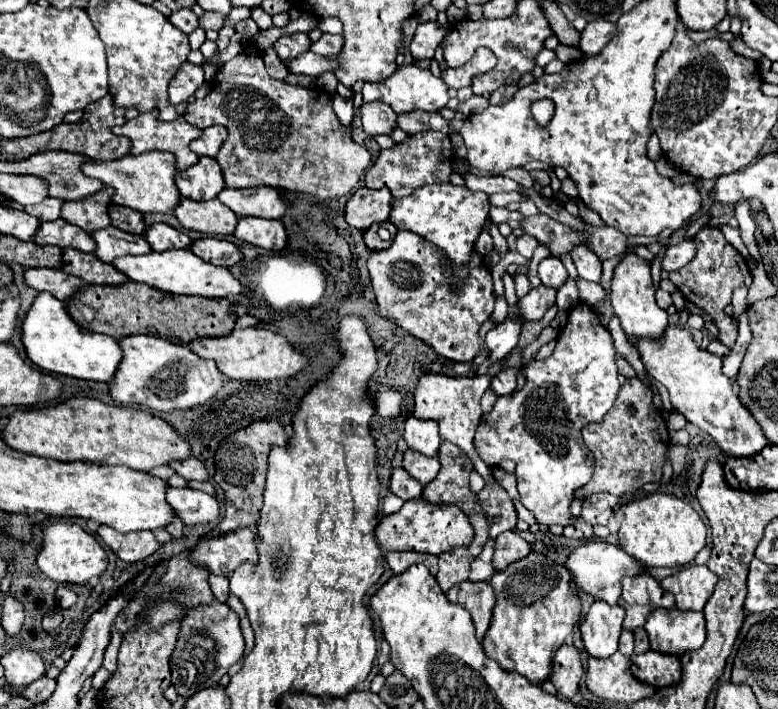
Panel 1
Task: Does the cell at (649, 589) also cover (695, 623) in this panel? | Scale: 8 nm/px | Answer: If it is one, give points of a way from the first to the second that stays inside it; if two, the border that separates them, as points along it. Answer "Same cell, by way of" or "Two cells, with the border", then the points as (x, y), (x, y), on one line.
Two cells, with the border (644, 627), (645, 623), (647, 622), (647, 619), (651, 616), (651, 613), (655, 611), (655, 609), (668, 609), (675, 607)

